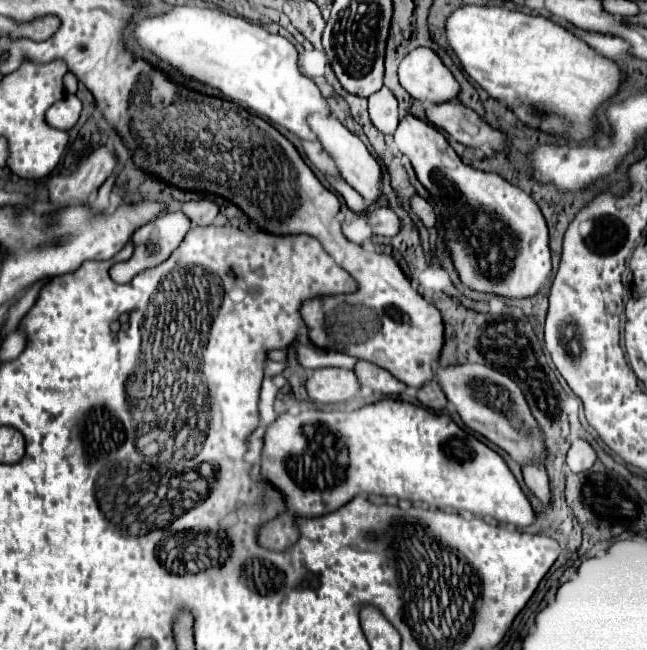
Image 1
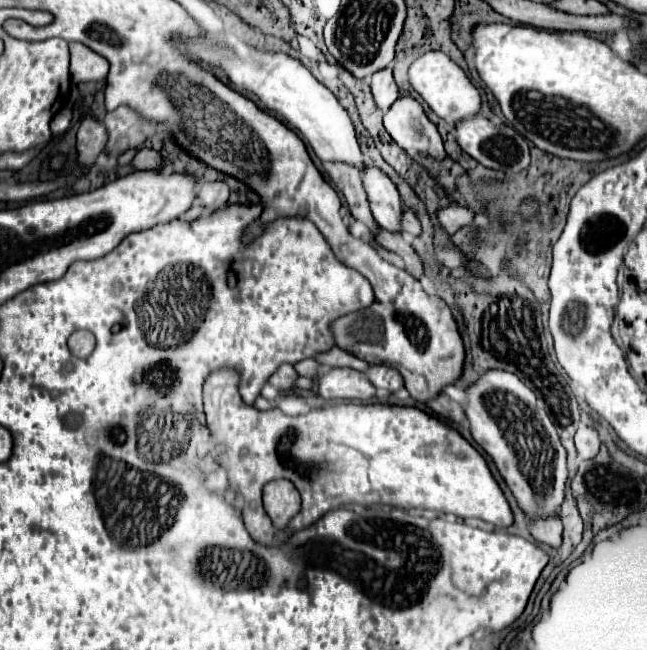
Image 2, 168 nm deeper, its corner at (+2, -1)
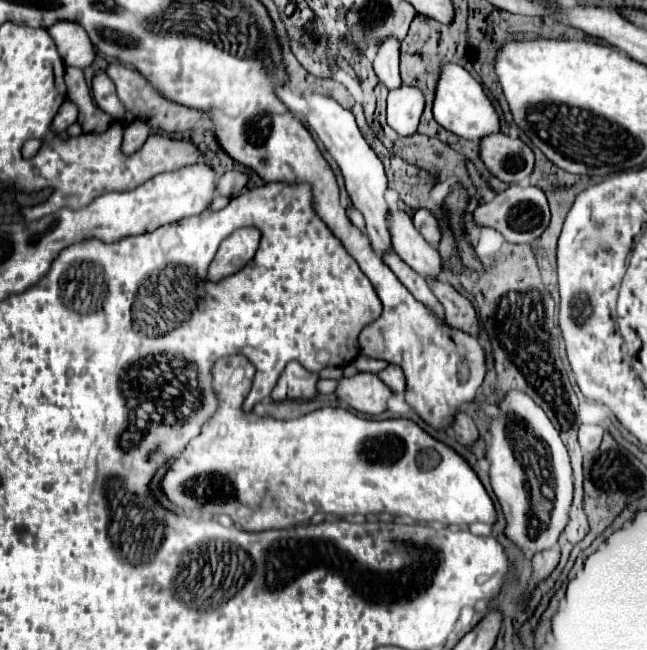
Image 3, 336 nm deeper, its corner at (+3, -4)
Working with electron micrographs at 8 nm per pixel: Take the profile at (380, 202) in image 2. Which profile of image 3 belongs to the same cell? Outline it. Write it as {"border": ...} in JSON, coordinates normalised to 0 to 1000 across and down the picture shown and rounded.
{"border":[[[601,323],[598,329],[604,378],[641,418],[651,425],[679,425],[682,422],[682,397],[679,388],[657,372],[657,366],[645,357],[635,335],[623,323]]]}

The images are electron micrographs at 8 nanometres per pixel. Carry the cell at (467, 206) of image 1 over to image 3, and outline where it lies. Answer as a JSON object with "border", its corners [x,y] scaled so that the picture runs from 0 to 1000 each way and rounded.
{"border":[[[620,132],[614,142],[598,148],[598,191],[617,209],[638,209],[654,175],[657,151],[648,135]]]}

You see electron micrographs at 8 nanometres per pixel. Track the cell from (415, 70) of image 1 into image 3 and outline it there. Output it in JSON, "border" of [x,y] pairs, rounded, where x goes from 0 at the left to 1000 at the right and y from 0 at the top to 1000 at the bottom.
{"border":[[[709,98],[682,102],[675,135],[672,135],[672,154],[669,154],[669,178],[675,191],[682,191],[688,200],[722,215],[740,215],[743,209],[771,200],[771,178],[759,163],[756,151],[750,148],[743,129]]]}

